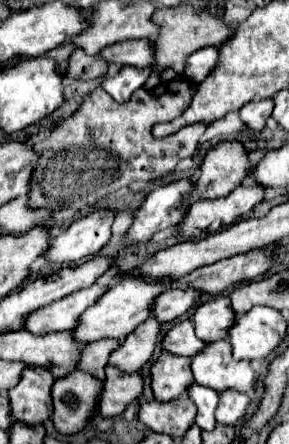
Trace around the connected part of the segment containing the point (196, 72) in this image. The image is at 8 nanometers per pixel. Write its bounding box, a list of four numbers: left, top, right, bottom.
[183,48,219,84]

